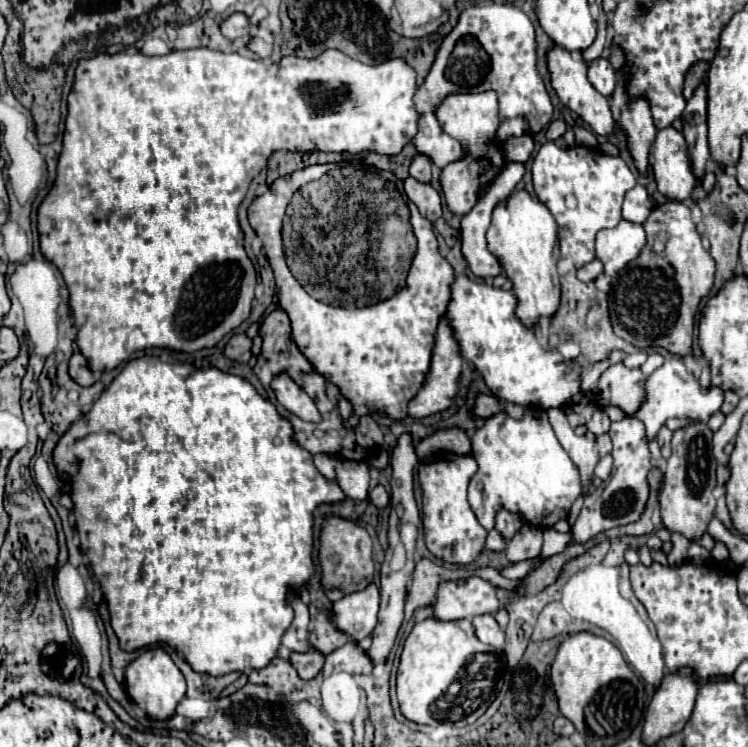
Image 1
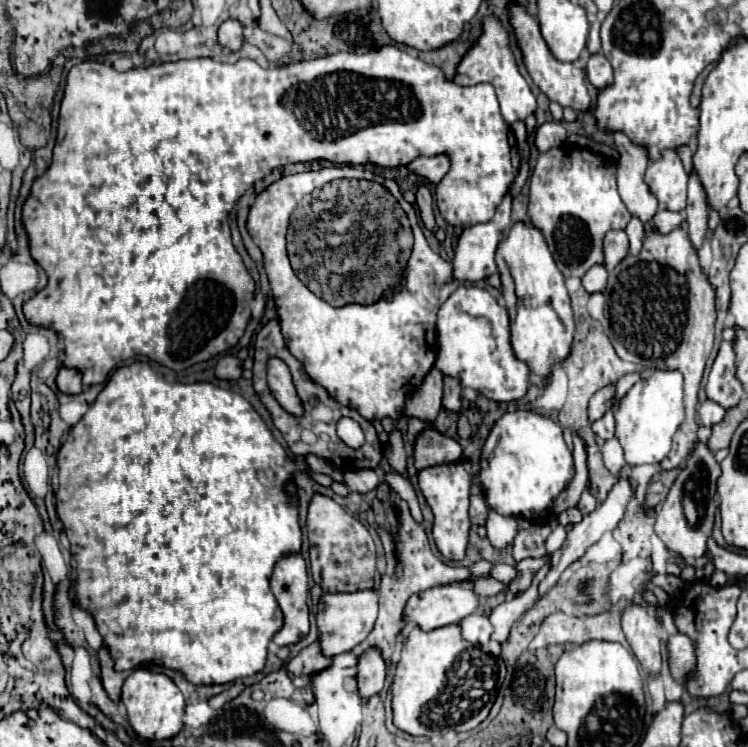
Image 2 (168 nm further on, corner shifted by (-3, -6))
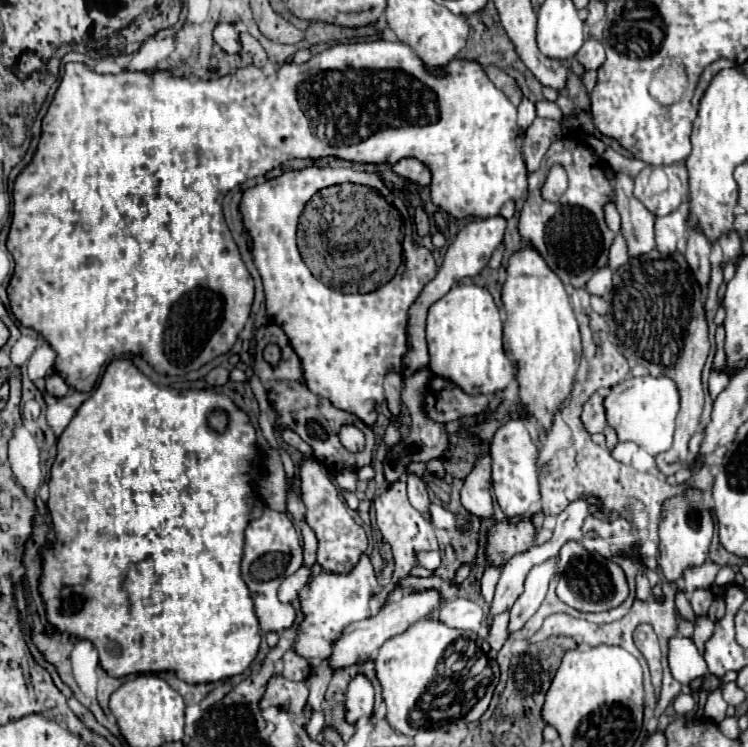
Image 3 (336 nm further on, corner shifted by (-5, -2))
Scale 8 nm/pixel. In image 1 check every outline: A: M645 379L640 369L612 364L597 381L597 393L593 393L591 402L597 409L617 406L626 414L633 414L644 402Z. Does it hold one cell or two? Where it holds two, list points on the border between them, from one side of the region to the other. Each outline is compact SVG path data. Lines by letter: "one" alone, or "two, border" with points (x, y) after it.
A: one

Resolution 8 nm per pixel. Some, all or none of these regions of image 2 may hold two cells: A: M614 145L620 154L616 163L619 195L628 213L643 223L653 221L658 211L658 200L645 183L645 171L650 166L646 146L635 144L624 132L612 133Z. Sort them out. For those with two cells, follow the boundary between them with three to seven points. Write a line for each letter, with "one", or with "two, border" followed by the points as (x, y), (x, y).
A: one

